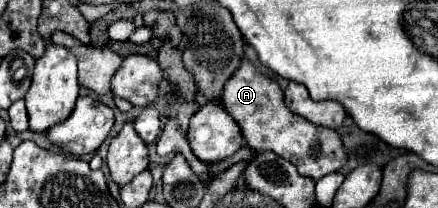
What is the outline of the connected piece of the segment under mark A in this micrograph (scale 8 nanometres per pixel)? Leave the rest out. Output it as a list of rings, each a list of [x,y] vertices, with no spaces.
[[[242,60],[236,74],[226,82],[222,104],[226,112],[242,128],[246,144],[256,152],[272,150],[280,158],[292,162],[302,176],[318,180],[330,172],[338,172],[346,164],[346,148],[336,130],[320,128],[298,114],[292,114],[282,98],[282,90],[274,78],[260,74],[250,60]]]

